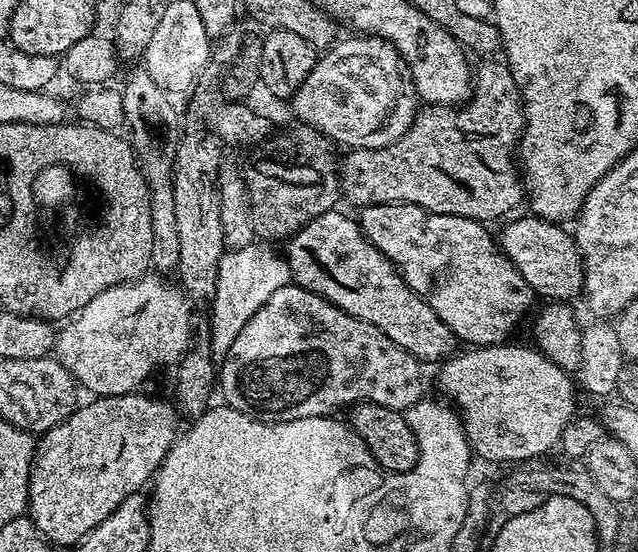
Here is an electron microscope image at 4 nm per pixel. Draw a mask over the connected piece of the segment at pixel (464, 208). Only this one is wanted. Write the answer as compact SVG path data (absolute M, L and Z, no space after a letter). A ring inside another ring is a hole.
M494 60L479 61L479 66L477 63L472 74L472 93L465 102L456 106L423 105L400 140L375 150L350 150L342 162L340 194L342 190L343 196L357 208L407 202L428 212L464 216L483 224L513 215L513 210L524 202L524 182L515 154L524 125L522 90L505 61L490 61Z

